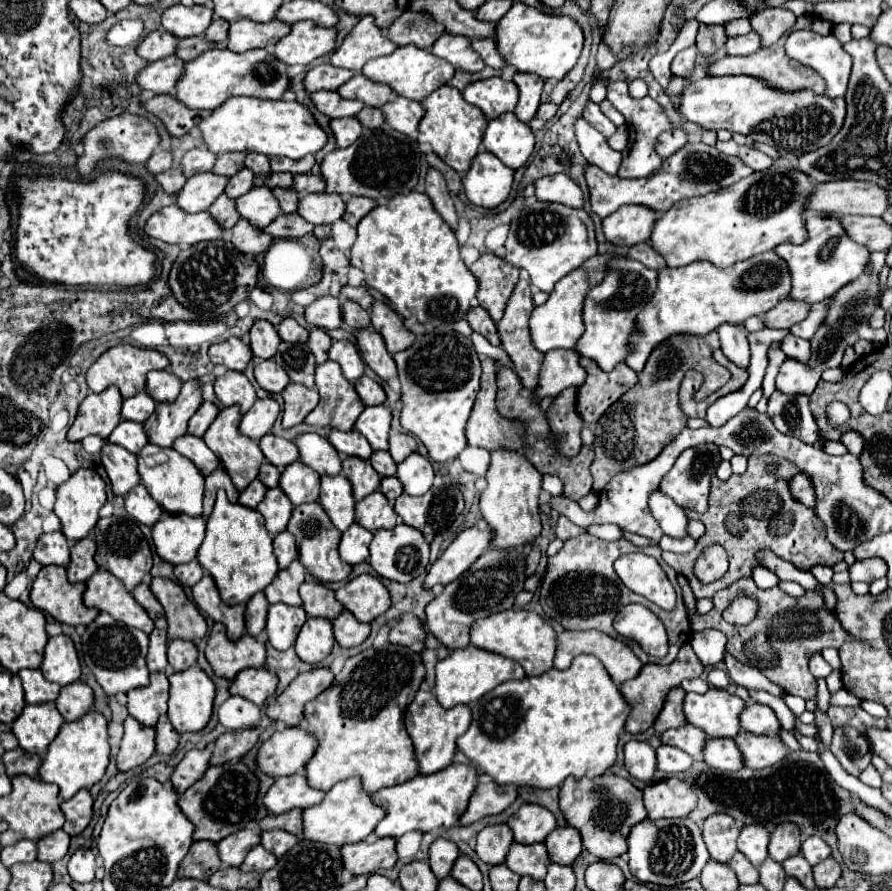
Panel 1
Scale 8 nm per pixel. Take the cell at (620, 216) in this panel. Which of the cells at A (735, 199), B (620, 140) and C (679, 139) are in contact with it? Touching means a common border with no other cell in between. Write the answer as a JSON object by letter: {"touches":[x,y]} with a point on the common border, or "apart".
{"A":{"touches":[652,228]},"B":"apart","C":"apart"}

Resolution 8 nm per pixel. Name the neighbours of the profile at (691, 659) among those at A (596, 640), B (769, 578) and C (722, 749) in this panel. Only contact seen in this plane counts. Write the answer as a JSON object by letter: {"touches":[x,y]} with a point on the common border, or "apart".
{"A":{"touches":[634,677]},"B":"apart","C":"apart"}

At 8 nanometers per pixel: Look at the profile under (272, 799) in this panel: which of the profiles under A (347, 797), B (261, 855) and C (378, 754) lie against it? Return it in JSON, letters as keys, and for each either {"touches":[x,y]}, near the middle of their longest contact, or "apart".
{"A":{"touches":[315,804]},"B":"apart","C":{"touches":[310,785]}}

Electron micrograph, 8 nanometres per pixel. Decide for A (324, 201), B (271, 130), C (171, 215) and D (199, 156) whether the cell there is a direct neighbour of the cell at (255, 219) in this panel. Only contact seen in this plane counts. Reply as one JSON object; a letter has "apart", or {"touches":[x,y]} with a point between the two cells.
{"A":"apart","B":"apart","C":"apart","D":"apart"}

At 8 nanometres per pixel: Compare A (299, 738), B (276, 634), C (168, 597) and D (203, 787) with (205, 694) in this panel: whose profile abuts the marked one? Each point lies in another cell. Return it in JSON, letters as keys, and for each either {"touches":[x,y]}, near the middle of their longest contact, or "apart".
{"A":"apart","B":"apart","C":"apart","D":"apart"}

